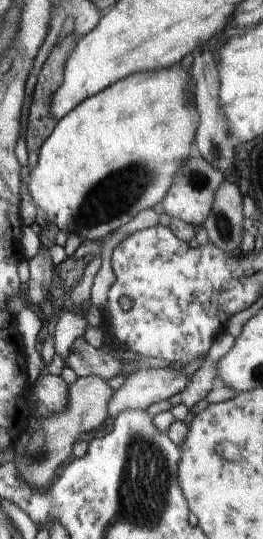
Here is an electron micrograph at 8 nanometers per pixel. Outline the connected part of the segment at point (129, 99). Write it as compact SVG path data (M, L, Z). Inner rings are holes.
M181 65L156 71L133 73L124 79L114 82L105 90L81 101L81 104L78 104L71 112L60 118L49 138L41 145L37 164L31 170L26 180L35 206L45 212L45 220L56 231L67 230L67 234L77 236L83 242L88 240L96 241L99 238L103 238L103 236L107 236L109 232L115 232L123 224L131 222L142 210L147 210L147 208L155 209L161 204L173 184L174 176L181 170L186 161L191 158L191 146L193 146L193 142L196 140L196 130L198 129L198 116L194 104L194 88L194 78L191 72L185 71Z

